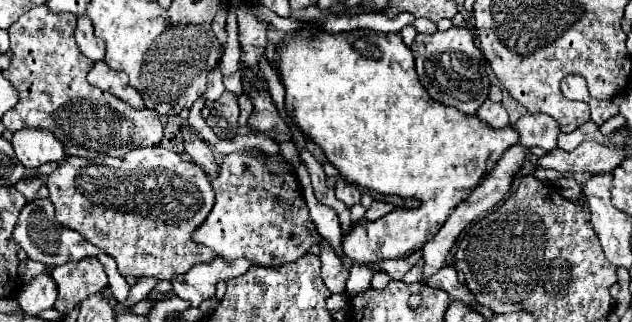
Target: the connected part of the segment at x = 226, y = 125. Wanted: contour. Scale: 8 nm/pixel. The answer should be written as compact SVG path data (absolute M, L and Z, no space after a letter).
M224 92L216 102L214 108L210 112L210 116L206 118L206 124L212 128L212 132L218 138L230 140L238 134L238 102L236 102L236 94L232 92Z

